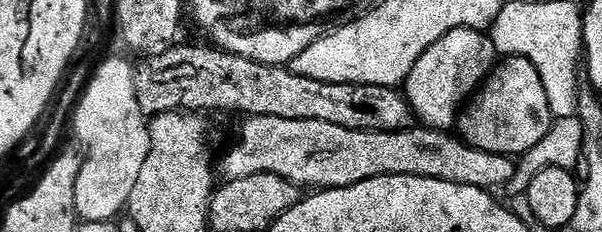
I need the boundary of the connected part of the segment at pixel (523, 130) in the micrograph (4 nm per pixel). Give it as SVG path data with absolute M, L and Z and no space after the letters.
M506 57L498 61L492 74L462 109L455 130L461 141L483 152L520 156L546 136L553 122L547 91L543 89L543 80L539 80L539 72L535 72L535 64L526 58Z

